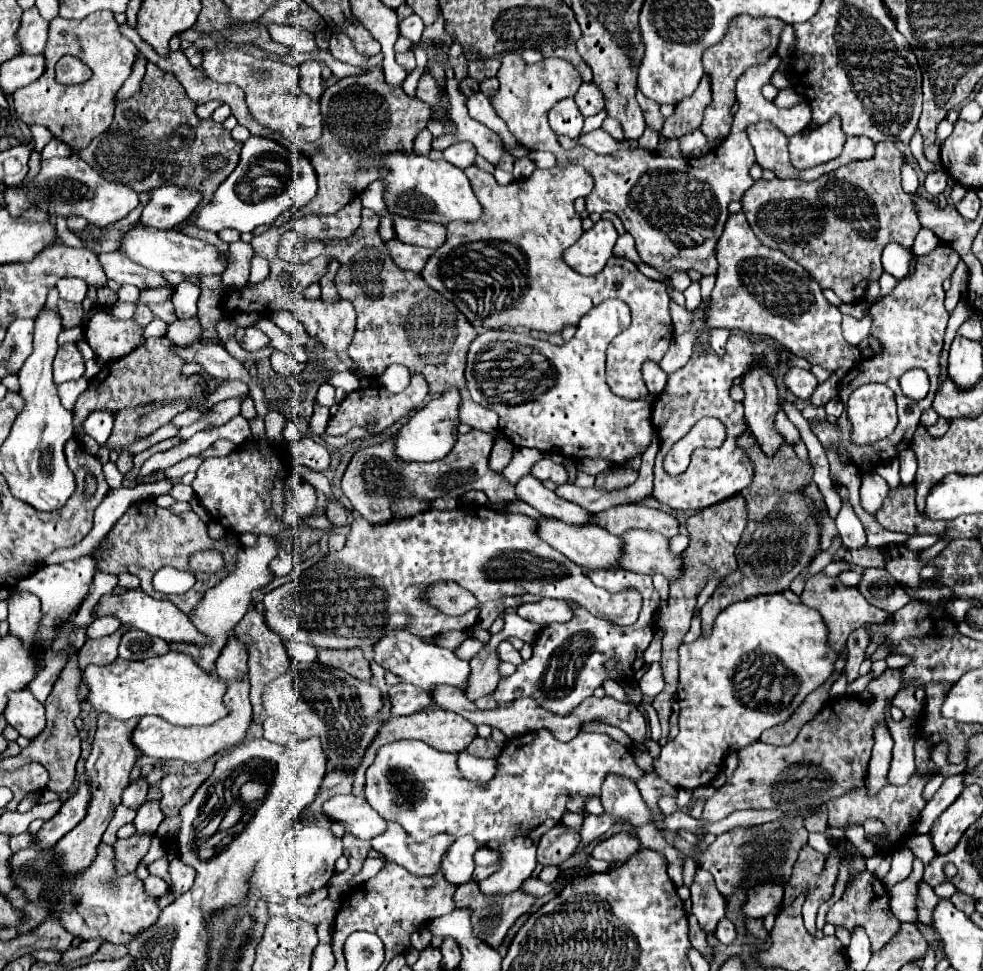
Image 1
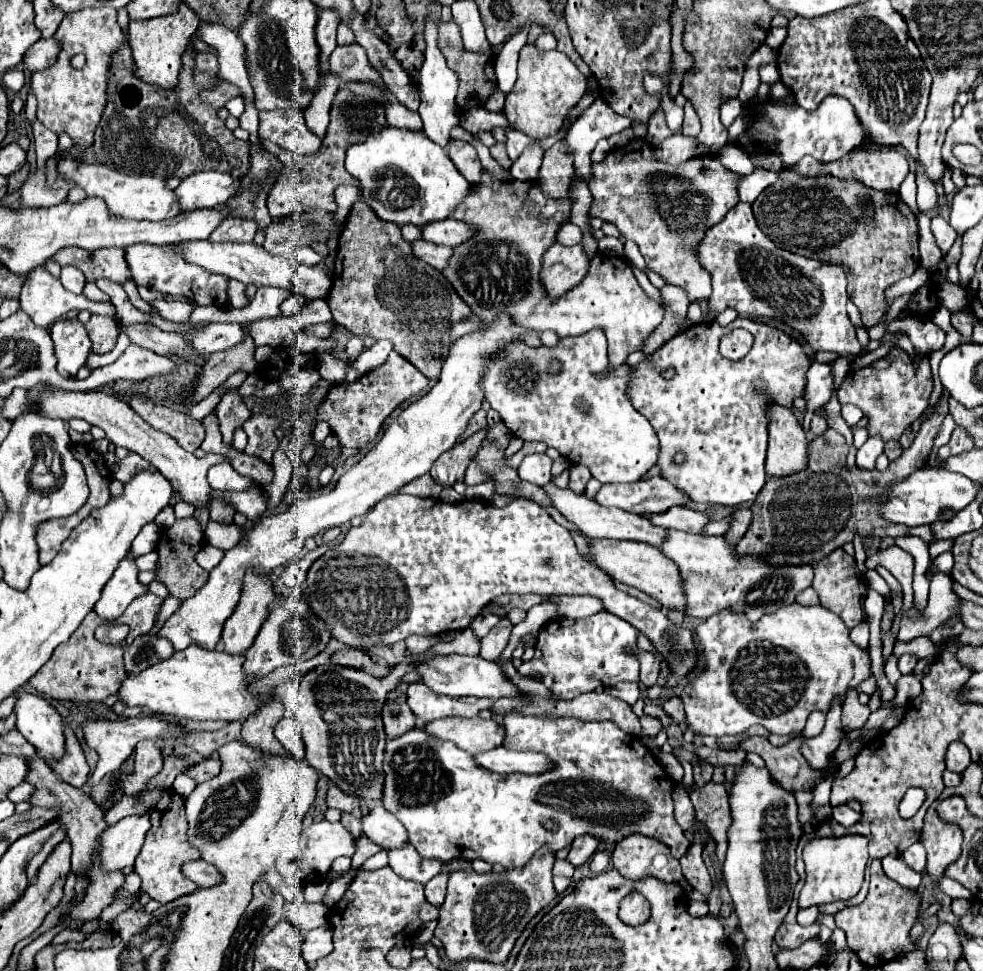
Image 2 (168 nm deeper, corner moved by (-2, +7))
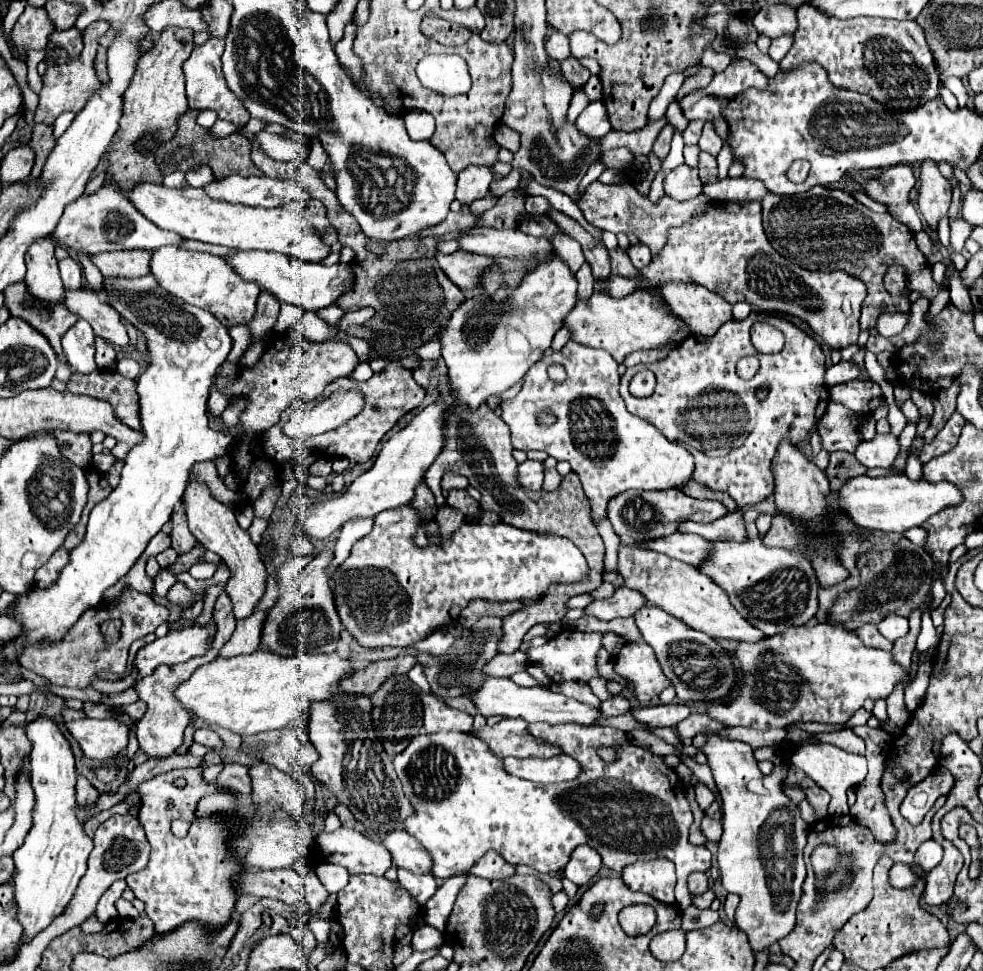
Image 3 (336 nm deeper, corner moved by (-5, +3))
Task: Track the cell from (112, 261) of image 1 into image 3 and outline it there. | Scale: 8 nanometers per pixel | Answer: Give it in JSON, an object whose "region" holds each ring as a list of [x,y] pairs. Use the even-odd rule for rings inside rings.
{"region":[[[161,246],[161,250],[153,252],[151,272],[167,292],[175,294],[187,304],[209,310],[225,328],[249,324],[255,316],[255,302],[261,288],[255,282],[243,280],[225,258],[207,252],[183,250],[179,246]]]}

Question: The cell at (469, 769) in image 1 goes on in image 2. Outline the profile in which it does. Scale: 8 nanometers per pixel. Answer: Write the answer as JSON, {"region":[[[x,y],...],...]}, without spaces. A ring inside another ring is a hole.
{"region":[[[494,748],[488,752],[480,752],[474,756],[474,762],[480,768],[486,768],[496,774],[538,774],[542,770],[550,770],[552,762],[538,752],[512,752],[506,748]]]}

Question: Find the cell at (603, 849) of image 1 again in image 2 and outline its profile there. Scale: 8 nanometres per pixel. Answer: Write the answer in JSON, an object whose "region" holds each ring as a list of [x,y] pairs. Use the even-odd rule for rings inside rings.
{"region":[[[630,834],[622,838],[614,846],[612,864],[630,880],[638,880],[644,876],[656,876],[664,882],[682,880],[680,862],[670,854],[668,846],[644,834]],[[660,854],[666,858],[666,864],[656,864],[656,858]]]}

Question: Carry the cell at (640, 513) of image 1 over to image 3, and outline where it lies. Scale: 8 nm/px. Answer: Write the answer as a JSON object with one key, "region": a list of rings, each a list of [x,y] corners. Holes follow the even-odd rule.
{"region":[[[741,510],[727,514],[725,518],[721,518],[721,522],[711,522],[711,524],[685,522],[685,526],[681,526],[681,532],[693,532],[713,542],[745,542],[747,540],[747,530],[745,530]]]}

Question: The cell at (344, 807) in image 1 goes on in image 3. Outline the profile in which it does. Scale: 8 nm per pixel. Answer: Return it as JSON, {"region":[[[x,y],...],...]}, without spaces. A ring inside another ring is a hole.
{"region":[[[393,830],[385,836],[383,844],[393,856],[393,862],[399,868],[405,868],[413,874],[433,874],[431,854],[405,830]]]}

